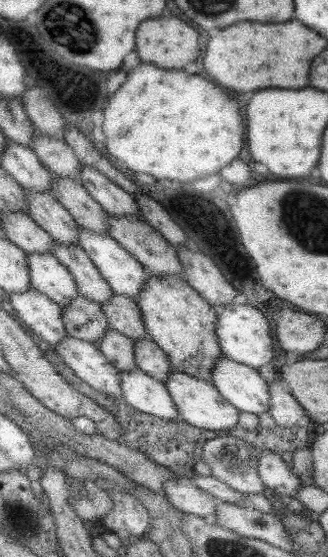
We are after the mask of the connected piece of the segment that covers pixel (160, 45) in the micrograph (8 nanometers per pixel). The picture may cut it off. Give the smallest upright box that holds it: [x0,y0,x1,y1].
[135,17,201,69]

